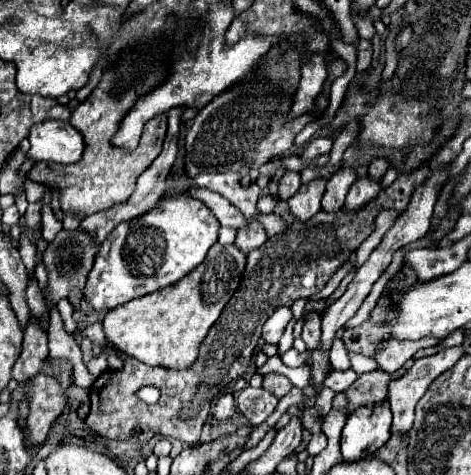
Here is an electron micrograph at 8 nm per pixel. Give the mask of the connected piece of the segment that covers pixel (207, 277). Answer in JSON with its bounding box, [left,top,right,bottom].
[103,243,247,369]

